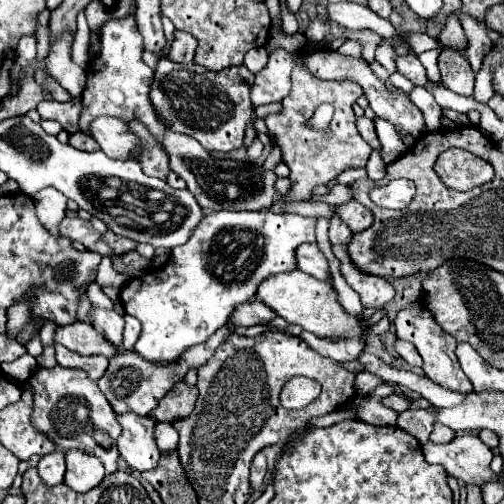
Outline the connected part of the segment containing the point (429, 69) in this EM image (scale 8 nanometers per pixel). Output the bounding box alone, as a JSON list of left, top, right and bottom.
[418,49,440,81]

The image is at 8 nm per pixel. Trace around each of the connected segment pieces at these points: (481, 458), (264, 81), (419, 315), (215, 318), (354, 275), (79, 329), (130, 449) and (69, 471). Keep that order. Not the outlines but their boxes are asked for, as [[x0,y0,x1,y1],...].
[[422,433,498,487],[250,49,298,107],[394,303,474,395],[122,211,316,361],[333,245,394,309],[54,323,118,359],[118,413,160,471],[64,451,106,493]]

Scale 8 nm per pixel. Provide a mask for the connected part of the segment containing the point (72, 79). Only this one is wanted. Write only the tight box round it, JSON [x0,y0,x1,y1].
[46,31,86,97]

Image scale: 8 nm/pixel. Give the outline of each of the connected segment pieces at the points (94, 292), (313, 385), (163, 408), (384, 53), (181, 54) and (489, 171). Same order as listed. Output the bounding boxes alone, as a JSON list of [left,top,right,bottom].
[[86,281,113,309],[280,375,322,409],[150,379,198,423],[376,39,396,73],[170,31,196,63],[436,148,494,189]]

